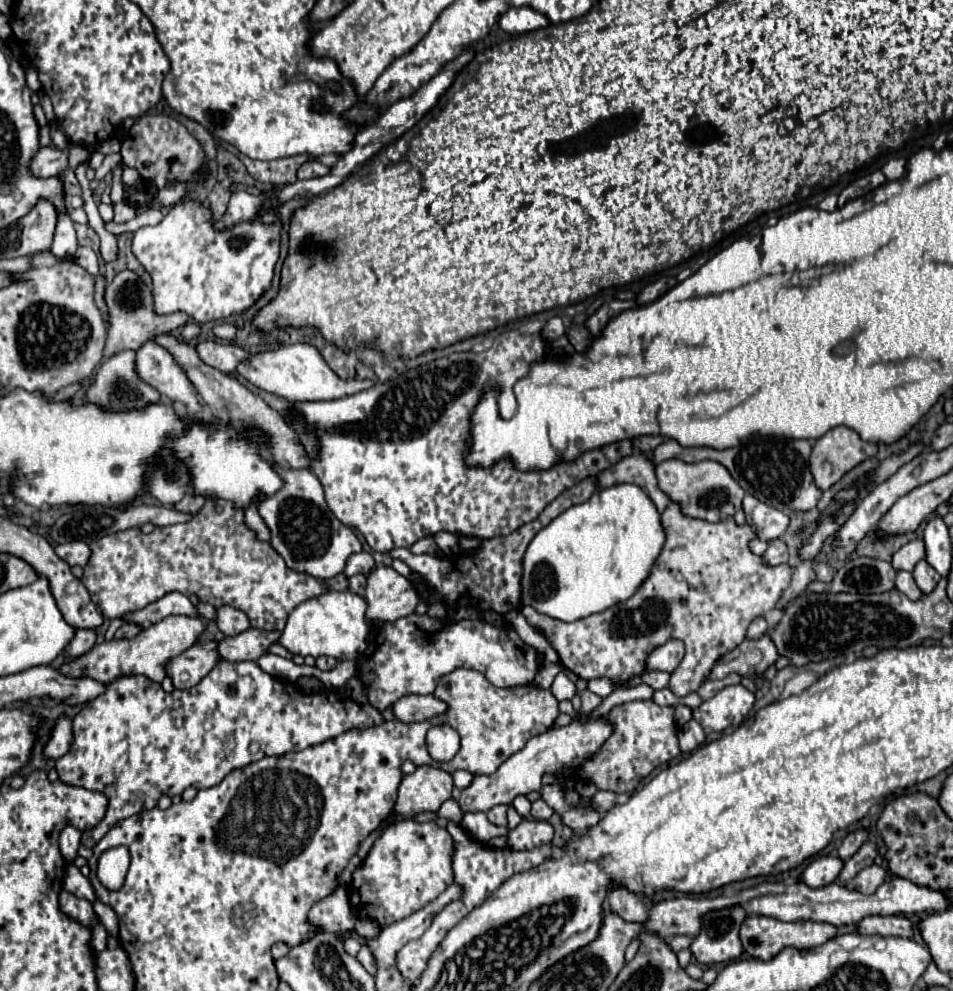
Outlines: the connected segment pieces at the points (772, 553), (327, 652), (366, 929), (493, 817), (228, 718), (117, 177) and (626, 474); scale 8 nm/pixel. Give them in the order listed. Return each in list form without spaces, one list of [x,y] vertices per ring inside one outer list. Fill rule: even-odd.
[[[781,538],[771,540],[767,552],[763,554],[763,558],[765,558],[765,562],[767,562],[769,566],[777,566],[777,564],[787,562],[787,560],[789,560],[789,554],[787,554],[787,546],[785,546],[785,542],[783,542]]]
[[[331,590],[323,596],[305,600],[289,614],[287,626],[279,636],[279,644],[285,646],[289,652],[301,656],[333,656],[337,660],[357,660],[357,656],[361,656],[361,652],[365,652],[367,648],[369,620],[365,612],[367,602],[363,596],[349,590]]]
[[[359,918],[357,924],[355,924],[355,930],[361,934],[361,936],[367,936],[367,938],[373,938],[375,934],[381,932],[381,926],[371,920],[371,918]]]
[[[499,804],[499,806],[493,806],[489,812],[487,812],[487,818],[497,824],[497,826],[505,826],[507,824],[507,804]]]
[[[221,660],[205,678],[201,678],[197,686],[187,690],[173,690],[169,696],[165,696],[161,684],[141,674],[121,676],[113,680],[107,686],[105,694],[85,704],[83,710],[73,718],[73,746],[65,756],[57,760],[57,772],[59,780],[65,784],[99,790],[109,798],[105,818],[99,822],[99,826],[85,830],[81,836],[83,846],[95,846],[119,820],[155,808],[161,796],[177,796],[189,786],[197,790],[215,786],[231,770],[251,764],[253,754],[249,752],[249,744],[253,740],[261,746],[259,756],[281,756],[337,738],[347,730],[365,730],[383,722],[383,714],[375,706],[371,706],[367,688],[359,678],[351,678],[343,690],[301,694],[293,684],[289,684],[287,692],[287,682],[279,678],[273,678],[271,686],[271,676],[263,672],[257,662]]]
[[[121,166],[113,170],[113,184],[111,184],[111,202],[123,202],[123,182],[121,182]]]
[[[635,452],[627,456],[625,460],[619,460],[613,468],[607,468],[597,478],[599,478],[599,488],[609,488],[621,482],[631,482],[631,484],[641,486],[649,494],[649,498],[655,502],[659,512],[663,512],[667,504],[671,502],[669,496],[661,492],[657,486],[655,464],[641,452]]]

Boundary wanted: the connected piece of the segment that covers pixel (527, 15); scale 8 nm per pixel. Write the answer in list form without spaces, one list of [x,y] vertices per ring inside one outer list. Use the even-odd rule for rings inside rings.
[[[509,8],[509,12],[499,18],[499,26],[509,34],[525,34],[549,26],[549,20],[531,8]]]

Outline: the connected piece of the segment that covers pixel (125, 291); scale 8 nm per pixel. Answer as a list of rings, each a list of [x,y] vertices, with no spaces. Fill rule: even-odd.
[[[123,270],[115,274],[115,278],[105,286],[105,304],[109,312],[109,322],[107,322],[107,342],[105,342],[105,356],[113,356],[121,350],[139,350],[143,344],[155,340],[163,332],[171,332],[179,326],[185,326],[189,320],[187,314],[177,312],[171,316],[157,316],[153,312],[153,298],[151,296],[139,296],[137,298],[137,288],[149,288],[133,270]]]

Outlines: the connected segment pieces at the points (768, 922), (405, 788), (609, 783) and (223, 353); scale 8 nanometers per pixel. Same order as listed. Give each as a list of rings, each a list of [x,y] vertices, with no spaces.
[[[751,914],[747,916],[747,920],[741,926],[741,942],[743,948],[749,956],[759,958],[759,960],[771,960],[773,956],[777,956],[783,948],[793,946],[793,948],[815,948],[825,944],[827,940],[831,940],[837,934],[837,926],[833,924],[823,924],[823,922],[809,922],[809,920],[799,920],[799,922],[781,922],[777,918],[769,918],[769,916],[759,916],[759,914]]]
[[[419,766],[413,774],[407,774],[397,790],[397,802],[389,818],[411,818],[421,812],[435,812],[451,798],[453,778],[441,768]]]
[[[639,700],[639,702],[629,702],[629,704],[621,704],[611,708],[609,714],[603,716],[603,720],[607,724],[613,726],[611,736],[607,738],[607,742],[599,748],[597,754],[589,756],[577,770],[575,776],[589,780],[597,786],[597,790],[609,790],[613,794],[627,794],[631,792],[641,780],[645,780],[657,766],[677,758],[681,754],[679,750],[679,742],[677,742],[677,724],[673,720],[673,708],[671,706],[657,706],[653,700]]]
[[[209,340],[201,342],[197,346],[197,354],[205,364],[209,364],[209,366],[213,366],[229,376],[235,376],[237,366],[251,358],[251,354],[239,346],[223,344],[223,342],[209,342]]]

